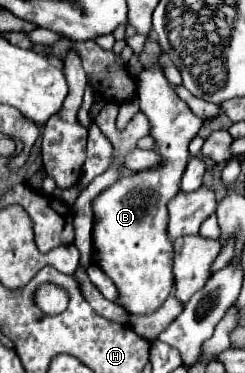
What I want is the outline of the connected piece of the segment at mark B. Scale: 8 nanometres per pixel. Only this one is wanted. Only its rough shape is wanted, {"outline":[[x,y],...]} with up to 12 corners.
{"outline":[[138,75],[160,165],[92,201],[92,265],[150,315],[174,289],[168,201],[202,119]]}

